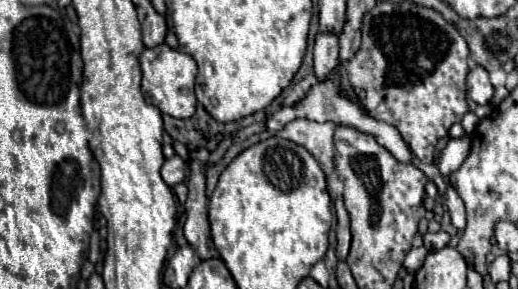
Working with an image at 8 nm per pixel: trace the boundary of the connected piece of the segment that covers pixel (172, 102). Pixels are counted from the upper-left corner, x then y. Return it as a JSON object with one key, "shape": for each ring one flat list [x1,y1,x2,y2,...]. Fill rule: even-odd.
{"shape":[[159,44,155,48,145,48,139,56,141,62,141,90,147,94,147,98,165,114,173,118,191,118,195,112,195,74,197,66,189,54,183,54,179,50,169,48,167,44]]}

